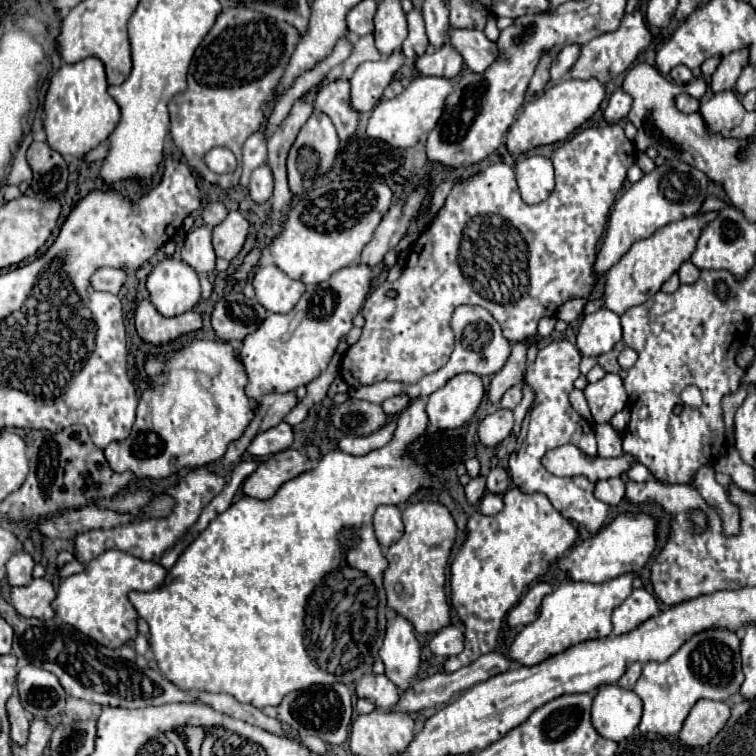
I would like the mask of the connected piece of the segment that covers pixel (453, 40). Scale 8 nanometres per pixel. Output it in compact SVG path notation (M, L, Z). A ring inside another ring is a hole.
M448 28L448 44L462 56L464 64L474 72L484 72L496 60L496 44L476 28Z

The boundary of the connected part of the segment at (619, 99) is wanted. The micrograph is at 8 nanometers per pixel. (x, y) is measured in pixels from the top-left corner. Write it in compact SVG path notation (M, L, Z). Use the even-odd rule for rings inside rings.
M618 88L618 90L610 96L610 100L608 100L608 108L606 108L606 112L604 112L604 120L606 120L606 122L620 122L622 118L628 116L630 108L632 108L632 98L630 98L630 94L624 92L622 88Z

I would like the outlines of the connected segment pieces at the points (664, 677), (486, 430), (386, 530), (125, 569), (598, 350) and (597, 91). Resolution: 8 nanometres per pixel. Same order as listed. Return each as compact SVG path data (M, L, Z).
M710 628L694 634L686 640L676 654L666 662L646 662L642 676L638 678L634 692L644 702L644 714L638 730L642 734L660 734L670 736L678 734L690 708L702 700L720 700L726 702L742 686L742 662L740 662L740 638L736 632L726 628Z
M498 408L494 414L486 416L480 426L478 426L478 438L484 446L496 448L506 436L510 436L514 426L514 416L512 410Z
M378 506L372 518L372 524L374 524L376 540L382 548L388 548L404 534L404 524L400 520L398 506Z
M108 550L90 564L86 564L84 572L64 578L60 582L52 608L62 622L84 632L98 644L104 644L106 648L120 648L130 638L136 638L138 632L136 628L138 612L130 604L128 592L156 590L164 584L164 578L166 570L158 562L144 562L128 552Z
M602 308L584 316L576 346L582 356L600 356L604 352L610 352L620 338L620 316Z
M568 78L550 86L548 90L544 90L542 96L528 102L522 114L510 126L510 132L506 138L508 150L512 154L524 154L536 146L566 140L570 132L574 132L578 126L582 126L590 116L598 112L604 96L606 96L606 88L596 78L590 78L590 80Z

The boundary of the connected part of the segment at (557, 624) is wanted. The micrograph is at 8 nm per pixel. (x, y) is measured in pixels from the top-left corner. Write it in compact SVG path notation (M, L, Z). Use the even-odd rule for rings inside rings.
M634 572L622 574L614 580L600 582L600 584L576 582L570 578L562 580L560 586L542 600L538 618L532 624L524 626L524 630L512 642L510 646L512 660L524 666L534 666L584 640L606 638L612 632L612 622L610 622L612 610L620 606L626 596L630 596L632 580L634 580Z

